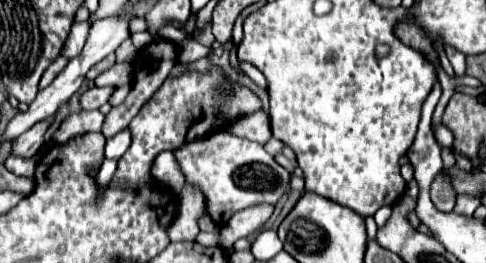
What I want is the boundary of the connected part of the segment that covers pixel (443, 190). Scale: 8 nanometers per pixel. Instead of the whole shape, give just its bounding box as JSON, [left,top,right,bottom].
[431,173,455,213]

